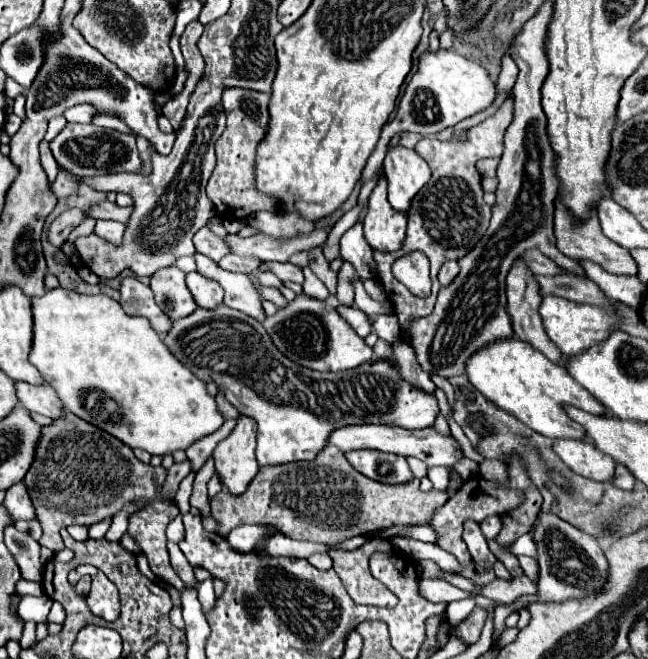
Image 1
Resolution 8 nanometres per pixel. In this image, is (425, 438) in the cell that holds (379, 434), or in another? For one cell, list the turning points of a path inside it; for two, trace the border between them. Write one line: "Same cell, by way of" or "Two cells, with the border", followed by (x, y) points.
Same cell, by way of (389, 442)

